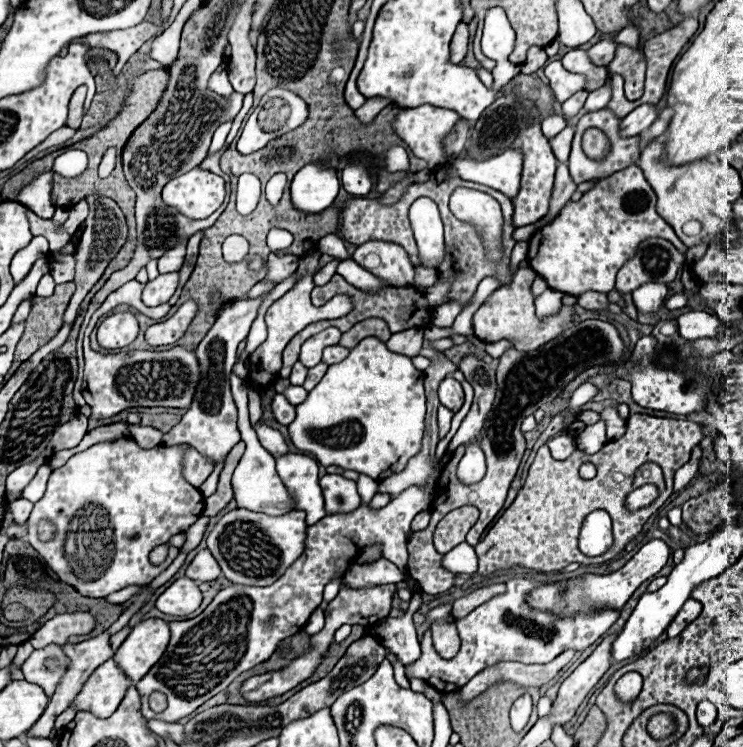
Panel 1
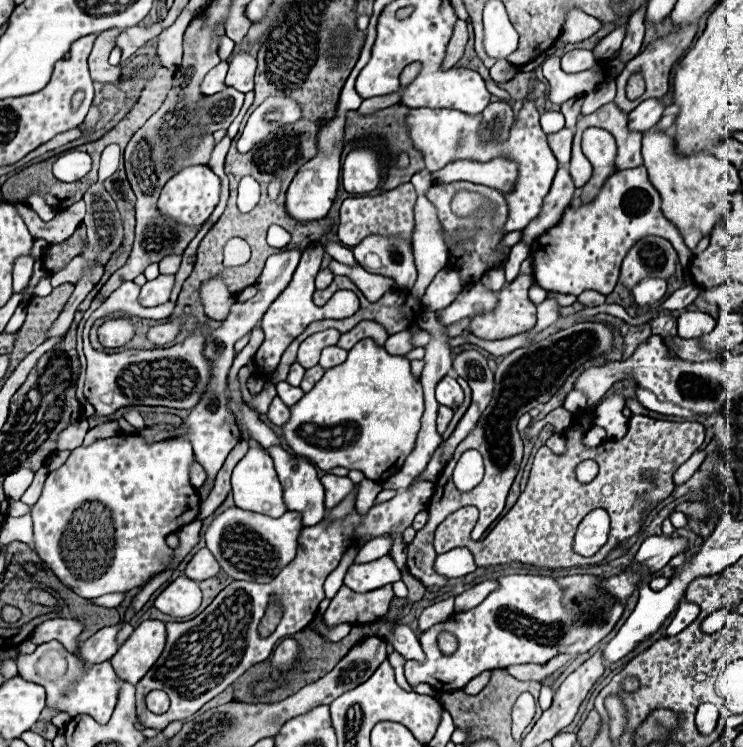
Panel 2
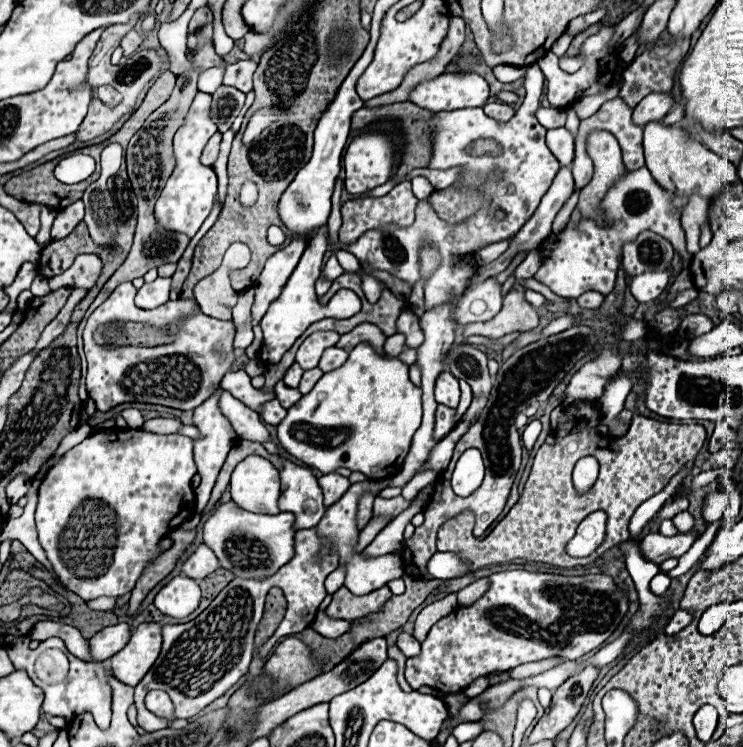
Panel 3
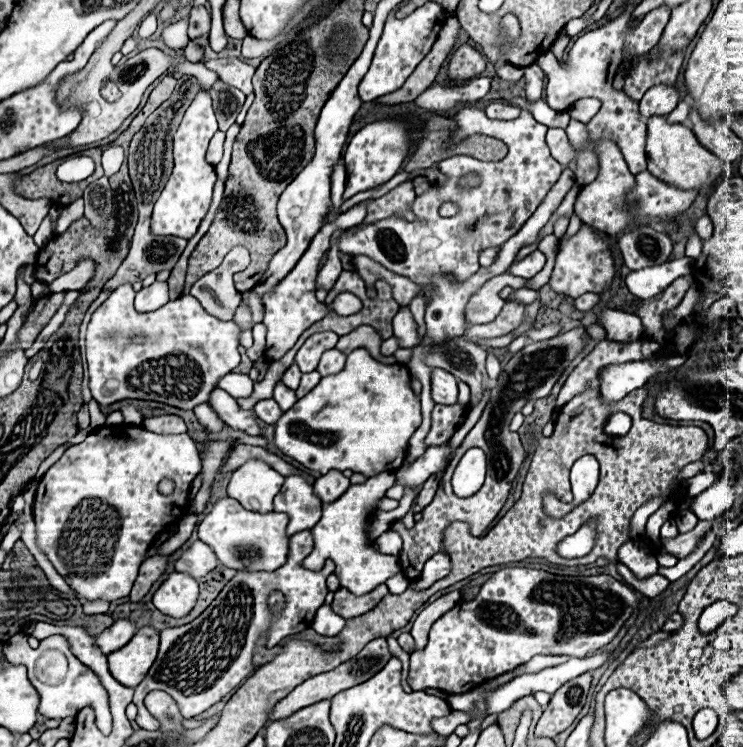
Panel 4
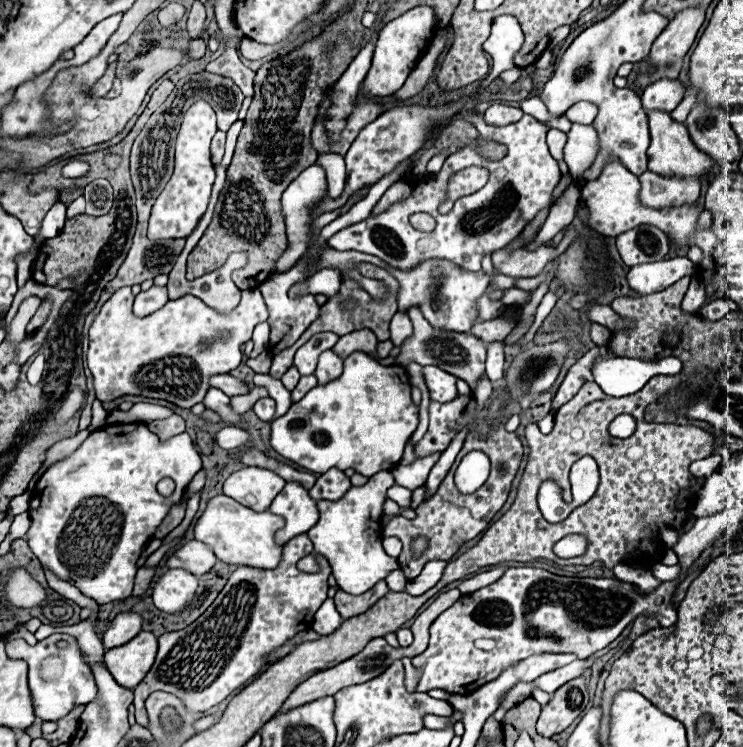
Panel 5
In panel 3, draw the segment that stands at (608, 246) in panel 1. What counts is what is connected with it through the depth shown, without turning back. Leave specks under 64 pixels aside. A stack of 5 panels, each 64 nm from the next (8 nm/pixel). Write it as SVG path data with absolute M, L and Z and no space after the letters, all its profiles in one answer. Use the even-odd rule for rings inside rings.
M646 168L628 172L628 176L624 176L624 180L620 180L602 202L606 218L612 224L602 228L596 226L594 220L582 218L580 224L572 228L572 222L568 222L568 226L560 234L554 234L544 246L544 250L540 250L544 264L534 278L546 284L554 294L564 298L576 298L580 296L580 292L590 290L608 294L614 288L622 246L628 240L634 240L644 230L652 230L670 240L672 246L680 250L682 262L688 262L692 256L686 252L684 230L680 226L680 210L686 202L686 196L674 196L668 190L660 188L660 184L656 184L656 180Z

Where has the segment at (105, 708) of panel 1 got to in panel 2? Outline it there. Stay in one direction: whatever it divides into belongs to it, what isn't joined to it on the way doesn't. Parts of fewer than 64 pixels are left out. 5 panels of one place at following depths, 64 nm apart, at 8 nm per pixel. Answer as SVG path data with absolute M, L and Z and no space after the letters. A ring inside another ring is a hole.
M50 640L46 644L40 644L32 654L18 654L16 656L16 664L18 664L18 672L20 676L24 676L26 680L32 680L40 686L46 688L46 708L56 708L58 712L66 712L70 716L78 716L78 714L90 714L96 722L106 724L112 716L112 710L116 706L116 696L118 696L118 686L122 684L122 680L118 680L116 672L112 670L112 666L108 662L102 664L92 664L92 666L82 666L82 662L64 650L64 646L58 640ZM46 650L60 650L66 660L68 660L68 672L62 676L62 680L56 682L46 682L44 678L40 678L34 670L38 658L46 652ZM66 688L70 688L66 692Z

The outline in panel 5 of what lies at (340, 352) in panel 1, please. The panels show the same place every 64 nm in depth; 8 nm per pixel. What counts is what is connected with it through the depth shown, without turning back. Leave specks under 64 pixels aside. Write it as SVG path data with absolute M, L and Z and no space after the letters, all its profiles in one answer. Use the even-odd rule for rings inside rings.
M326 350L320 354L318 358L318 368L314 372L314 376L318 378L318 384L328 384L330 380L340 378L342 374L342 358L336 356L332 350Z

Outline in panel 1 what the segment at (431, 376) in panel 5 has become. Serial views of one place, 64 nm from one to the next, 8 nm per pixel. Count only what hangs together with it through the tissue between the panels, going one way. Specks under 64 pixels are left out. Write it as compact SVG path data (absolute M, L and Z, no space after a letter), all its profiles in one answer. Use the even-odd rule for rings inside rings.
M446 376L438 386L438 398L446 408L450 408L452 412L458 412L464 404L464 390L454 378Z

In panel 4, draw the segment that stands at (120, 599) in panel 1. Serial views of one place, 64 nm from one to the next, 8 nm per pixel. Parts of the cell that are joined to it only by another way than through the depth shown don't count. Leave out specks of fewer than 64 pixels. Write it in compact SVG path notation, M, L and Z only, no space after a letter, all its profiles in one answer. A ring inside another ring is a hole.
M98 600L98 601L86 601L83 604L83 611L87 615L106 613L109 610L110 602Z

